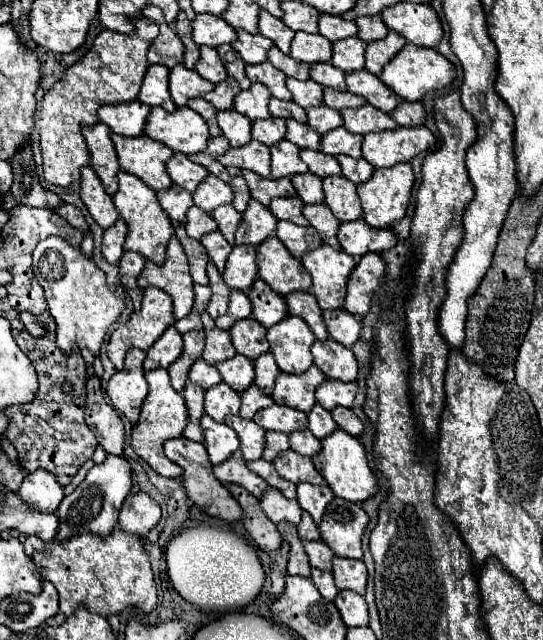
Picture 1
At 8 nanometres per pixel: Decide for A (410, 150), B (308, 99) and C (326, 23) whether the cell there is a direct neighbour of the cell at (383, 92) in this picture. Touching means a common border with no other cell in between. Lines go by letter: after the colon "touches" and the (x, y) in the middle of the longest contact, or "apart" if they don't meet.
A: apart
B: apart
C: apart

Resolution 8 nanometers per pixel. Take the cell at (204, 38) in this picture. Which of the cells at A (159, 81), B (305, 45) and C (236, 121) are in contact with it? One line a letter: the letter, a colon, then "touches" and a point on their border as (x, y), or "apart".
A: apart
B: apart
C: apart

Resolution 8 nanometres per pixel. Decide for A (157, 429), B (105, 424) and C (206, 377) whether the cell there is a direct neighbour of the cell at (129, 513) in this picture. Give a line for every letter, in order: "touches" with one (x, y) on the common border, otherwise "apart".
A: apart
B: apart
C: apart

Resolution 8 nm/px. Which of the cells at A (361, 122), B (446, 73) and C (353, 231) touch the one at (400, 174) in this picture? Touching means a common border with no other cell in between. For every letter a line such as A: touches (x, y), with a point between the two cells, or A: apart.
A: apart
B: apart
C: touches (374, 226)

